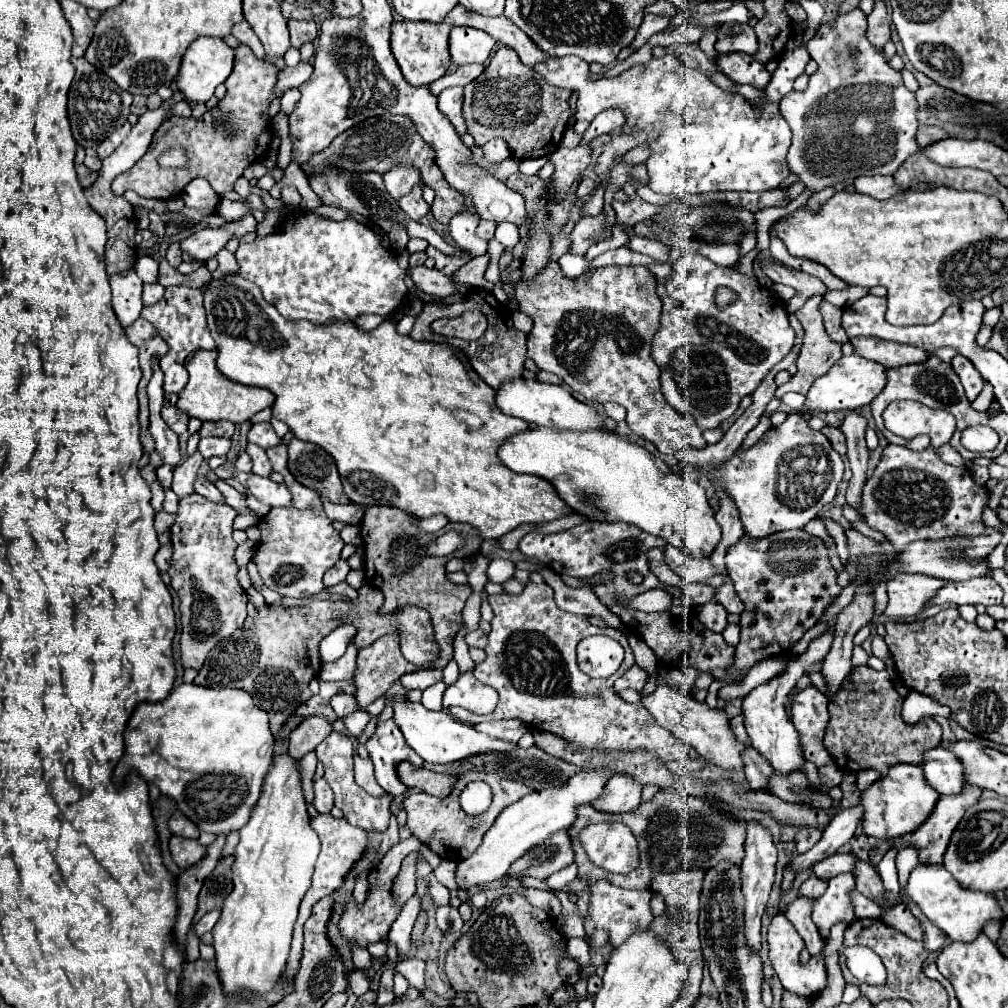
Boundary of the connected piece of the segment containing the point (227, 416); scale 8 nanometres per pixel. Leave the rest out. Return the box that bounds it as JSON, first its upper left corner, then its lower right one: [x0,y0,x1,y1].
[176,350,274,424]

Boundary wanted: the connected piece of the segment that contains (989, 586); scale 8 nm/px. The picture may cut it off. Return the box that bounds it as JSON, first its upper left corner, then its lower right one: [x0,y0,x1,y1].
[924,576,1002,608]

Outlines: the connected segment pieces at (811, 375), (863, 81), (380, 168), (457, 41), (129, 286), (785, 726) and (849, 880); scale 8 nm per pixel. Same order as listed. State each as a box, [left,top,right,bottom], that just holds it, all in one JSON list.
[[774,296,842,400],[780,8,918,192],[301,116,464,224],[450,28,496,66],[110,272,144,328],[742,622,836,774],[812,872,856,938]]

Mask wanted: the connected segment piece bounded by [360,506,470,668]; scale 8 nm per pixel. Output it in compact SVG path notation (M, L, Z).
M368 506L364 510L364 518L360 522L360 534L366 546L364 572L366 578L372 578L370 584L376 586L384 594L384 604L380 612L394 612L406 604L422 606L430 612L430 620L434 626L434 634L440 646L438 658L432 662L434 668L444 668L452 658L452 638L462 626L462 608L470 596L470 586L452 584L446 578L446 562L448 558L428 556L428 544L436 540L442 532L426 534L418 530L418 518L406 514L404 510L396 510L390 506Z

